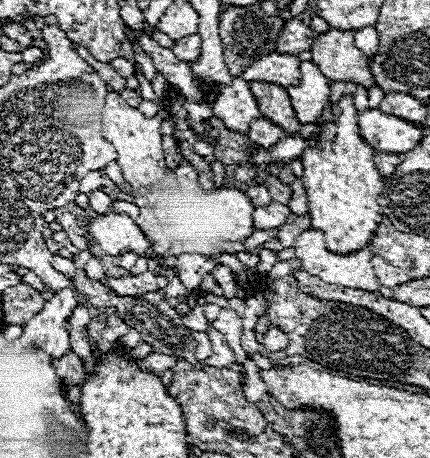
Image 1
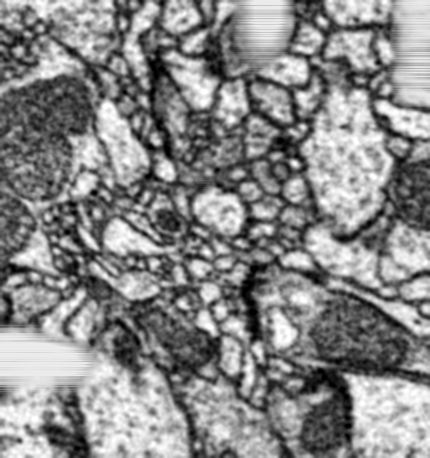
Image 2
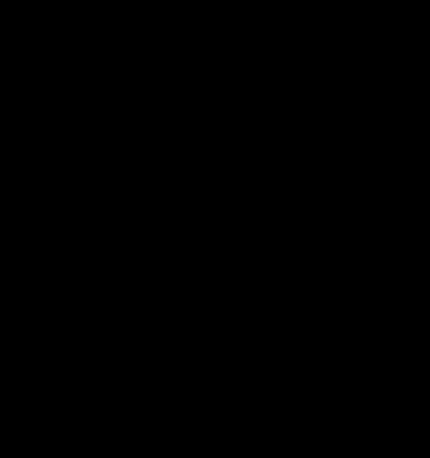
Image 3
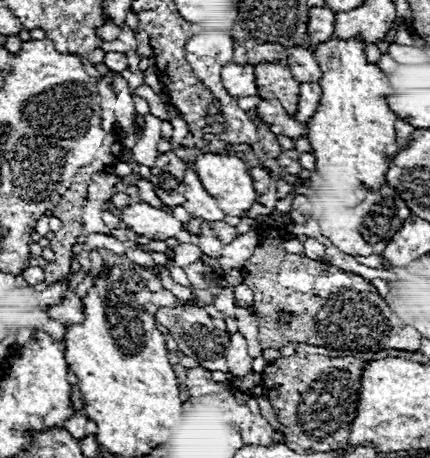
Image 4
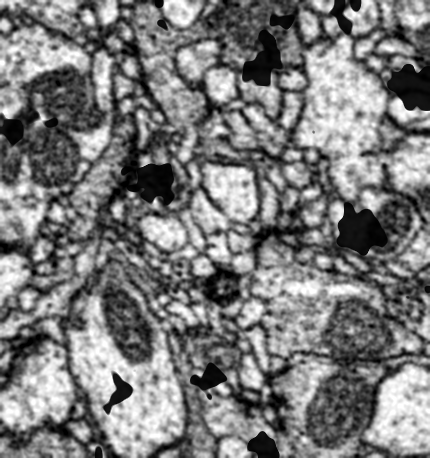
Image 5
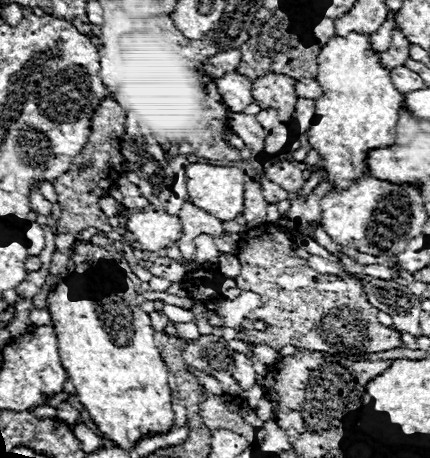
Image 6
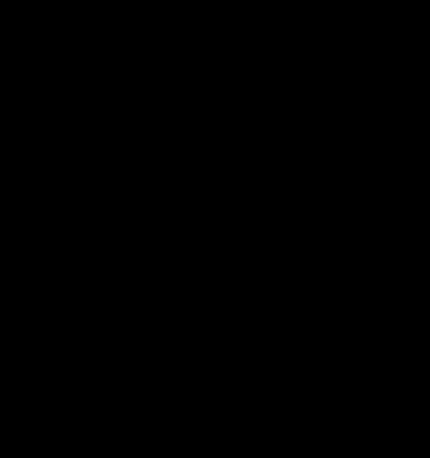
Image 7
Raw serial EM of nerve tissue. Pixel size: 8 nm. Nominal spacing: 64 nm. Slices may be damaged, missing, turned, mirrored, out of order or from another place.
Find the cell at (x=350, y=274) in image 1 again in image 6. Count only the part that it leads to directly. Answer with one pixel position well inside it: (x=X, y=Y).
(x=379, y=219)

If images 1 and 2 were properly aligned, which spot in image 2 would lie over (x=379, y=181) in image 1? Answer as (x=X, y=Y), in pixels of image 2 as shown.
(x=388, y=169)

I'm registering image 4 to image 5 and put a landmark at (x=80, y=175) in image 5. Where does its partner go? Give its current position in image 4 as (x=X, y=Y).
(x=64, y=183)

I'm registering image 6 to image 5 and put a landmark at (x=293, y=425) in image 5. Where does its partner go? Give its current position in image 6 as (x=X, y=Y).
(x=283, y=419)

